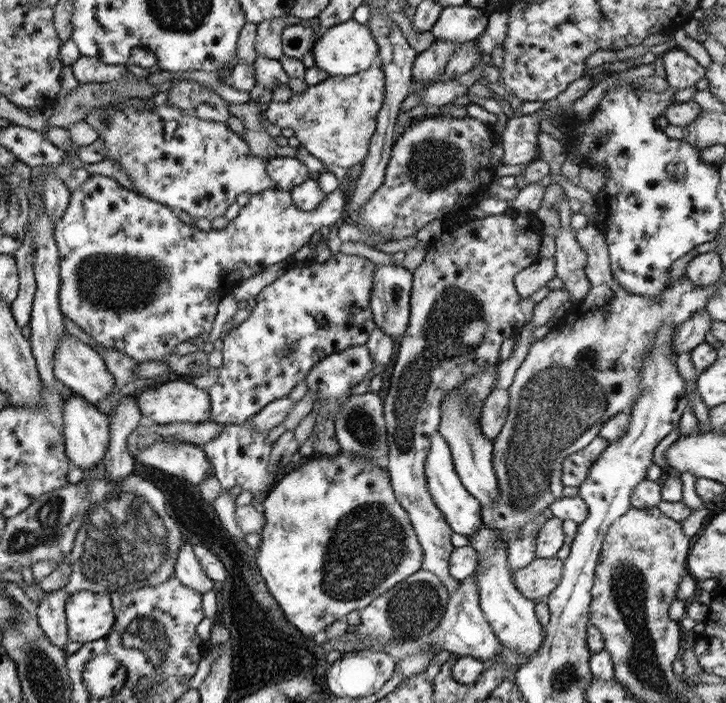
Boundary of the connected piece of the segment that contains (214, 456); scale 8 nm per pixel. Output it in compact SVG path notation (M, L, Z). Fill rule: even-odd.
M248 419L241 424L225 424L213 440L205 442L201 447L212 465L215 479L223 489L230 489L236 484L243 491L249 490L253 494L259 491L266 492L270 486L267 463L271 446L271 442L267 440L267 432L253 430Z

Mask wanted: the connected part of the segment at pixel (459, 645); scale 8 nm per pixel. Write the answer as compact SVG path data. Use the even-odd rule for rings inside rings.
M477 568L471 576L459 581L459 588L455 592L449 592L450 598L448 599L447 607L443 612L442 618L438 623L437 627L434 630L431 630L428 634L419 637L418 639L400 639L394 640L387 643L384 648L378 648L378 651L383 651L387 653L390 658L395 661L401 661L405 658L408 658L409 654L415 654L422 651L434 651L435 653L445 653L445 654L456 654L460 656L472 656L472 658L477 659L483 663L490 662L494 660L494 656L499 656L500 652L500 643L497 641L497 638L493 635L492 629L489 627L489 624L483 618L480 607L478 606L478 592L477 584L475 584L475 573L477 573Z

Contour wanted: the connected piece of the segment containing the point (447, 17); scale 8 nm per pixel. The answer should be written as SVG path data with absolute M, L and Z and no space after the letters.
M449 6L441 9L429 31L434 38L461 44L477 38L485 30L487 18L478 8Z

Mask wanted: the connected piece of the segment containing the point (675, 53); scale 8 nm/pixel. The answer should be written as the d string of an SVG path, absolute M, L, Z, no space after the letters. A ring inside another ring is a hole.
M680 48L667 50L662 54L662 63L668 86L677 90L695 87L695 83L704 79L705 68Z

